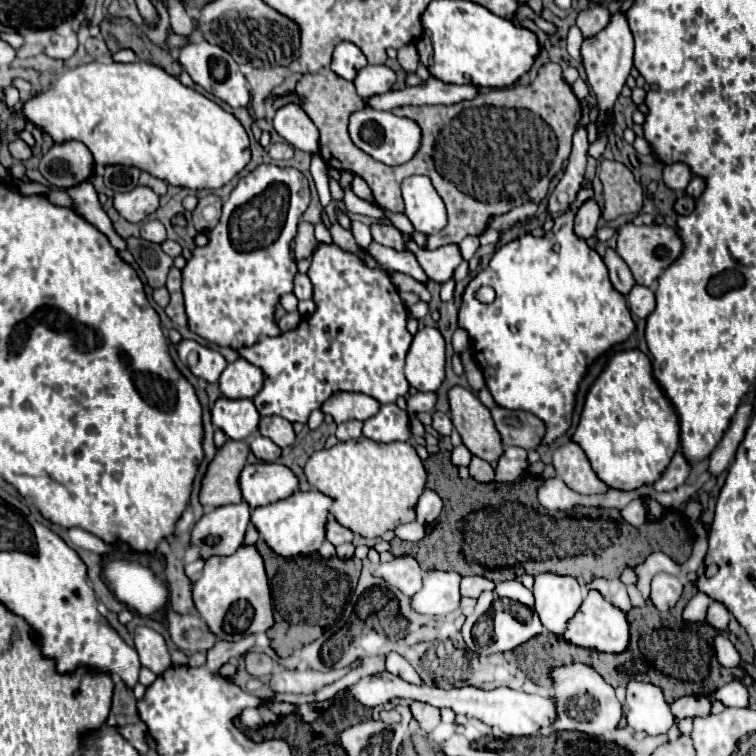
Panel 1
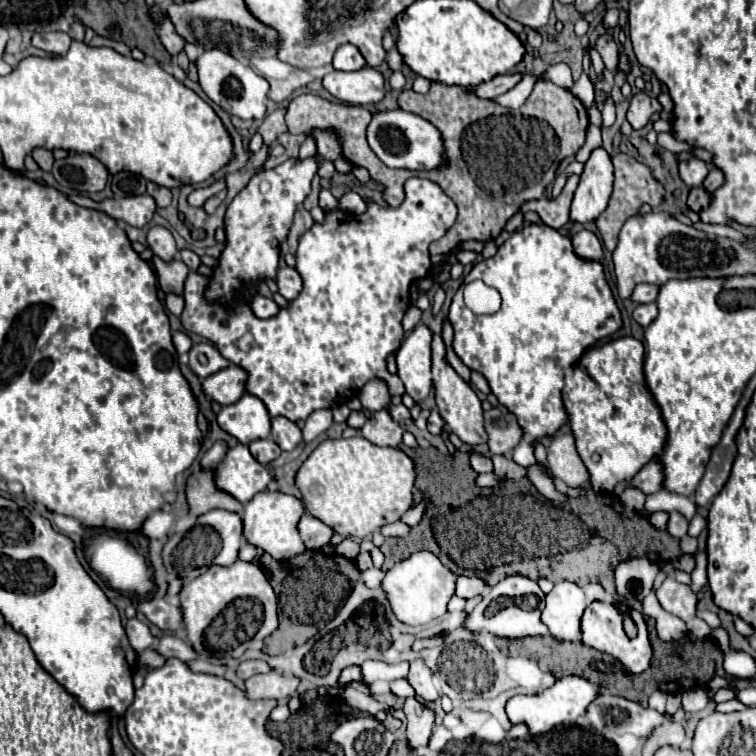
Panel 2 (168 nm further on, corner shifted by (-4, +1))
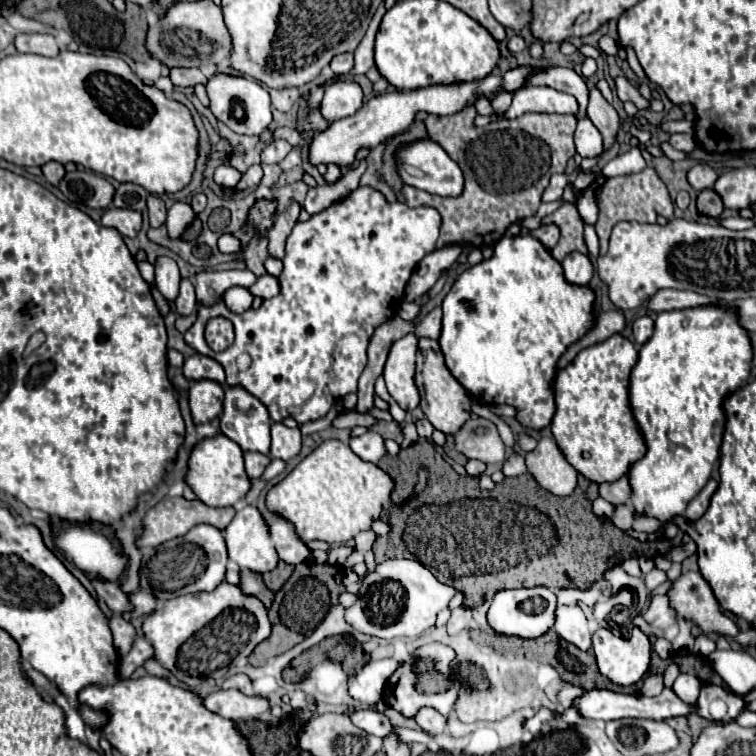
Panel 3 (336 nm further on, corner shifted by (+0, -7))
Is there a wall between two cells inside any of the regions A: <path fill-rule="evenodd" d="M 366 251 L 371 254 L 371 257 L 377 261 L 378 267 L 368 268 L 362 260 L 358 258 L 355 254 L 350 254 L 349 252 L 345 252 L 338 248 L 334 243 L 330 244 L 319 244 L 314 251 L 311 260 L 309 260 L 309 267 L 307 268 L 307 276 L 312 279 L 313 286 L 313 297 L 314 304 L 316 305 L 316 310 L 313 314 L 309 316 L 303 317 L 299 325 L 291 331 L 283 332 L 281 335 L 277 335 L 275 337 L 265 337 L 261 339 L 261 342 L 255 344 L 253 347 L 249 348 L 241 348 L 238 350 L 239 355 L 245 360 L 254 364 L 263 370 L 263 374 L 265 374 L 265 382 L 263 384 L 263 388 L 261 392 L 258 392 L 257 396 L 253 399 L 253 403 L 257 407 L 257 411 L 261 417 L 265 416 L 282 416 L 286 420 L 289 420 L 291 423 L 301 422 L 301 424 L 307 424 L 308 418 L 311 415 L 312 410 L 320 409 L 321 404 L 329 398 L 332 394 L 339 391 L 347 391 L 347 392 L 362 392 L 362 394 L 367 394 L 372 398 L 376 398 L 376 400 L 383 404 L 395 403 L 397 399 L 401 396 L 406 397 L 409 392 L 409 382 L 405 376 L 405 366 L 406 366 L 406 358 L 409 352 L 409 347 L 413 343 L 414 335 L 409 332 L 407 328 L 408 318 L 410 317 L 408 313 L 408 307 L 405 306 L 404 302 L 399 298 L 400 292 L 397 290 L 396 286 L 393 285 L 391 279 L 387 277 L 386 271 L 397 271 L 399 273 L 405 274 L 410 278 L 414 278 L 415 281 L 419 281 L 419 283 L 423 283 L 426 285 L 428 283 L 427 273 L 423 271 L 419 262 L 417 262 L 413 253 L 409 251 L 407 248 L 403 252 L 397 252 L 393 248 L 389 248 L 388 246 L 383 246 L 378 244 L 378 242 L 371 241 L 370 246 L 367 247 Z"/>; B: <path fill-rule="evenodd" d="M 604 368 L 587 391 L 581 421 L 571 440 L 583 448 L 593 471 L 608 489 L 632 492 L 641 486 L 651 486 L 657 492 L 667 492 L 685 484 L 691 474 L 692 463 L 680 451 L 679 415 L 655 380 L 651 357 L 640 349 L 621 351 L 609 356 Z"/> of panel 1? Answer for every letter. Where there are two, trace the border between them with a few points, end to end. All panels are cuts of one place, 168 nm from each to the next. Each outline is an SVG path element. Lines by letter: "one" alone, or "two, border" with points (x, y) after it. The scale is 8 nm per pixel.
A: one
B: two, border (679, 451), (672, 457), (652, 486)

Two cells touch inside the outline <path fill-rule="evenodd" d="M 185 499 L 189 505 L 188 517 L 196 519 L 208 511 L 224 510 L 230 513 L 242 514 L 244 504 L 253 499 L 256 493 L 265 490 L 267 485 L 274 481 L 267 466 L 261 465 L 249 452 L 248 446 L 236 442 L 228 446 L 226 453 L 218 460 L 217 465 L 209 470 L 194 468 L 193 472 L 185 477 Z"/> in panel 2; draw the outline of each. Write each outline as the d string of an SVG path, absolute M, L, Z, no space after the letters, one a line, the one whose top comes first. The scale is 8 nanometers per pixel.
M236 442L214 467L216 489L246 504L256 493L265 490L274 481L267 466L261 465L249 452L248 446Z
M194 468L193 472L185 477L184 491L187 505L189 505L189 518L196 519L215 509L242 514L244 504L231 495L225 494L225 491L216 489L213 473L214 468L209 470Z

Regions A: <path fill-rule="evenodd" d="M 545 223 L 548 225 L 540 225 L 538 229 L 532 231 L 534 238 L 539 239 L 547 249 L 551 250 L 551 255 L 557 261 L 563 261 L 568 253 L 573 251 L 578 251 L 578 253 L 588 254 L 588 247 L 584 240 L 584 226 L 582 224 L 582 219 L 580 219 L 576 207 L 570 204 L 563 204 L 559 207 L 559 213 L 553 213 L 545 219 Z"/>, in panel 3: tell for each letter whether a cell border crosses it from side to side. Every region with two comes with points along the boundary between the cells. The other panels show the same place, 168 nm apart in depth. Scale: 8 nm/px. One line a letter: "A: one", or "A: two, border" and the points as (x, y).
A: two, border (549, 223), (553, 222), (559, 229), (558, 240), (555, 247), (551, 250)

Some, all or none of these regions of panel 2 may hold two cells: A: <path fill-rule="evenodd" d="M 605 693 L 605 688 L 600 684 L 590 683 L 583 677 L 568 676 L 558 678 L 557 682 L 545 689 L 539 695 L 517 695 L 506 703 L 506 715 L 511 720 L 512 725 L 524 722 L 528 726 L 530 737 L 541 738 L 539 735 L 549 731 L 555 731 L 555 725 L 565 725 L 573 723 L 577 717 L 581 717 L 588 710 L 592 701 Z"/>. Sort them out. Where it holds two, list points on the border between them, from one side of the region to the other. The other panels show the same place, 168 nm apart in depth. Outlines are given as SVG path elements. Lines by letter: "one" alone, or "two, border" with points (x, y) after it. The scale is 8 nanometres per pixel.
A: one

